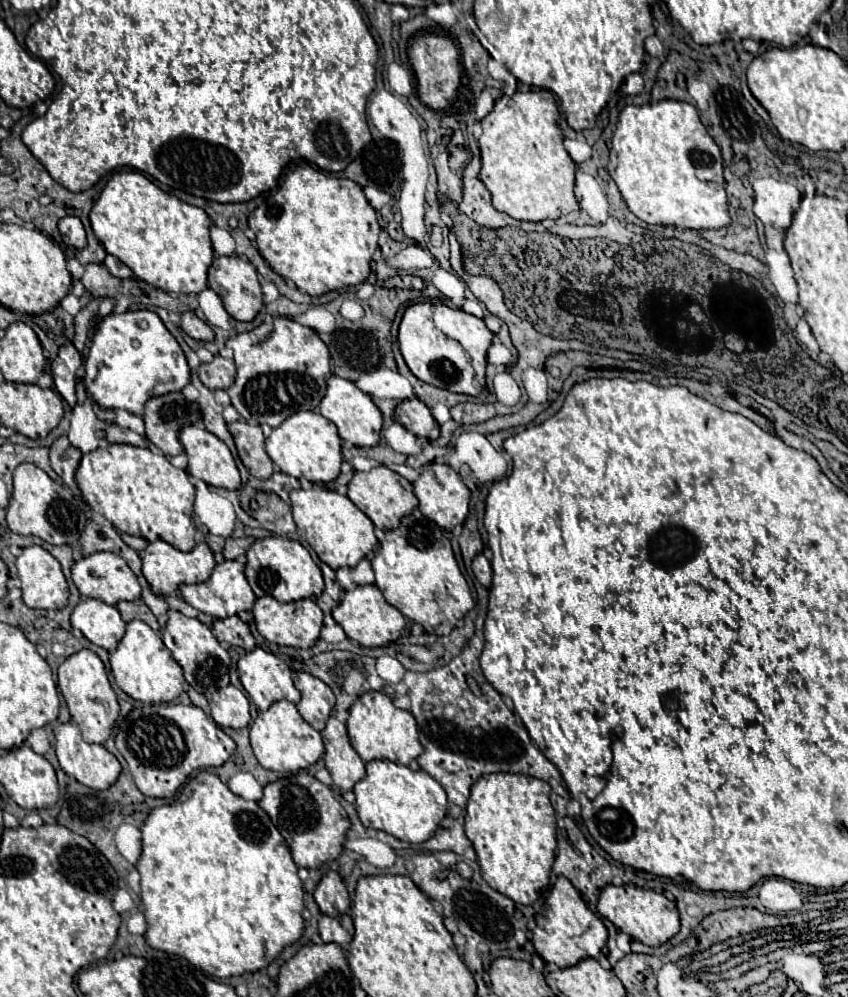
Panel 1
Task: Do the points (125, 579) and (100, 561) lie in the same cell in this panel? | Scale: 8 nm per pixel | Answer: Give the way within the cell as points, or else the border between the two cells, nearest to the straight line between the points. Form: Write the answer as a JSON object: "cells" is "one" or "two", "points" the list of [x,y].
{"cells":"one","points":[[121,577]]}

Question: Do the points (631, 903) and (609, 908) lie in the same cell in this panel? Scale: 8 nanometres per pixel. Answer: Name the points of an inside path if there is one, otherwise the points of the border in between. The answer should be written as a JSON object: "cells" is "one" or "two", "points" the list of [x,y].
{"cells":"one","points":[[607,905]]}

